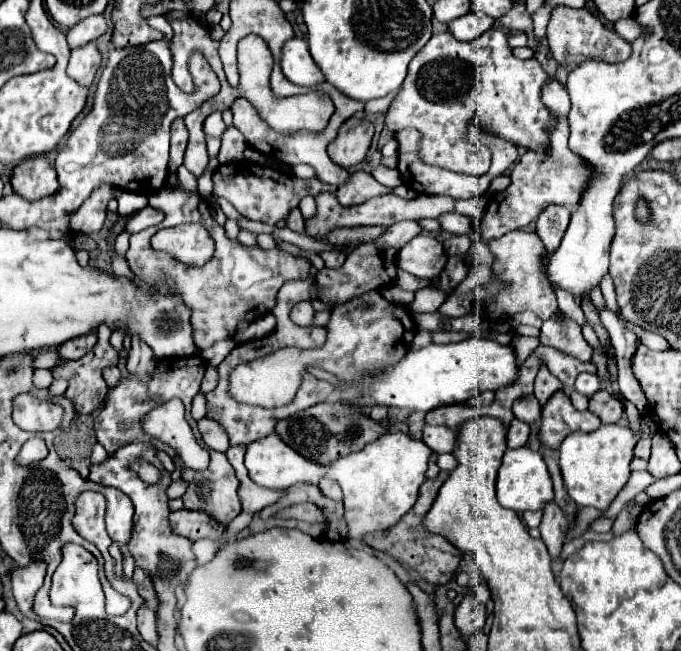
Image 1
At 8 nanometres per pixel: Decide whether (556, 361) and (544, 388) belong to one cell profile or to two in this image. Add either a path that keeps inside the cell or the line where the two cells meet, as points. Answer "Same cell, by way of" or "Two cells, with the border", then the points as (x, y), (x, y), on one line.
Two cells, with the border (539, 360), (545, 361), (547, 363), (547, 368), (549, 368), (549, 370), (557, 378), (559, 378), (559, 380), (563, 383), (564, 389)

